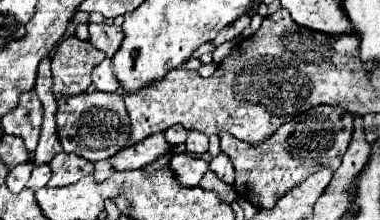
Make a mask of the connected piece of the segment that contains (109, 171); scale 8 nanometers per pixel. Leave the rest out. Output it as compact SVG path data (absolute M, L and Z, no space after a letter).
M101 160L94 163L94 178L97 182L102 182L115 172L110 166L110 160Z

